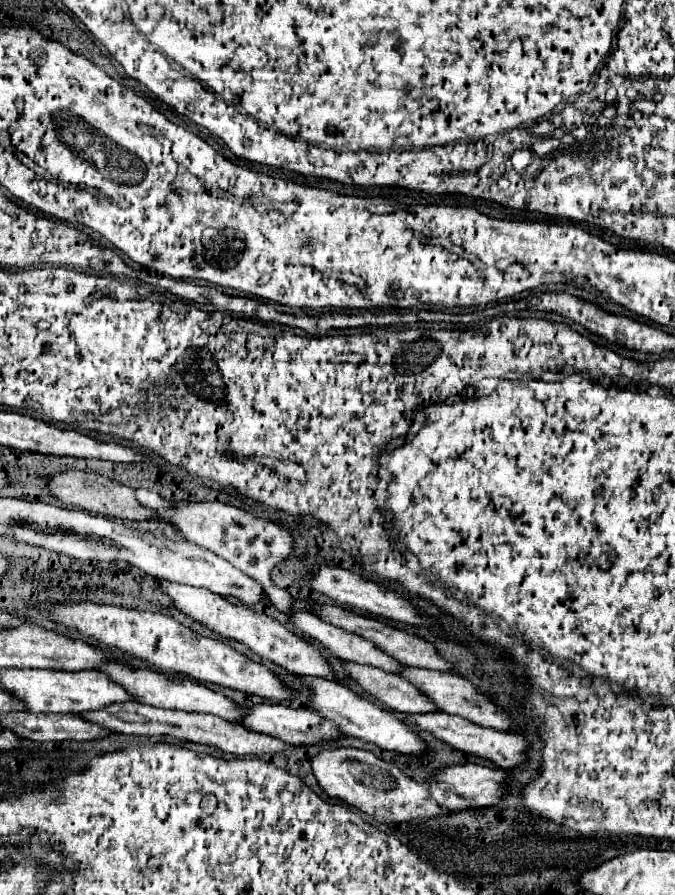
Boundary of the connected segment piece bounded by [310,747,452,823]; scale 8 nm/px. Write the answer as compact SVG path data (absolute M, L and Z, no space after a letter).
M326 747L310 761L320 787L332 799L342 799L344 803L374 817L378 823L408 823L414 819L430 819L436 815L452 813L430 797L426 785L412 781L394 763L386 763L370 751Z

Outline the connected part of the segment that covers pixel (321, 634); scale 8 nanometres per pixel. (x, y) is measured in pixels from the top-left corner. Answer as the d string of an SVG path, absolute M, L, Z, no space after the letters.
M292 613L290 619L296 623L296 627L306 637L320 641L326 649L330 649L336 657L340 657L344 661L372 665L372 667L384 669L388 673L400 673L400 669L404 669L404 665L400 661L386 655L382 649L374 647L372 641L366 641L364 637L360 637L356 633L334 627L316 615Z

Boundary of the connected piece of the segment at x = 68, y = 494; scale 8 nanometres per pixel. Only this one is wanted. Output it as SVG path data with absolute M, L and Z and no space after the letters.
M64 471L60 475L54 475L48 479L48 491L52 497L60 499L68 507L80 507L90 513L100 513L108 515L114 519L130 519L130 521L150 521L158 519L158 513L140 505L134 497L134 489L108 479L98 473L88 473L88 471Z

